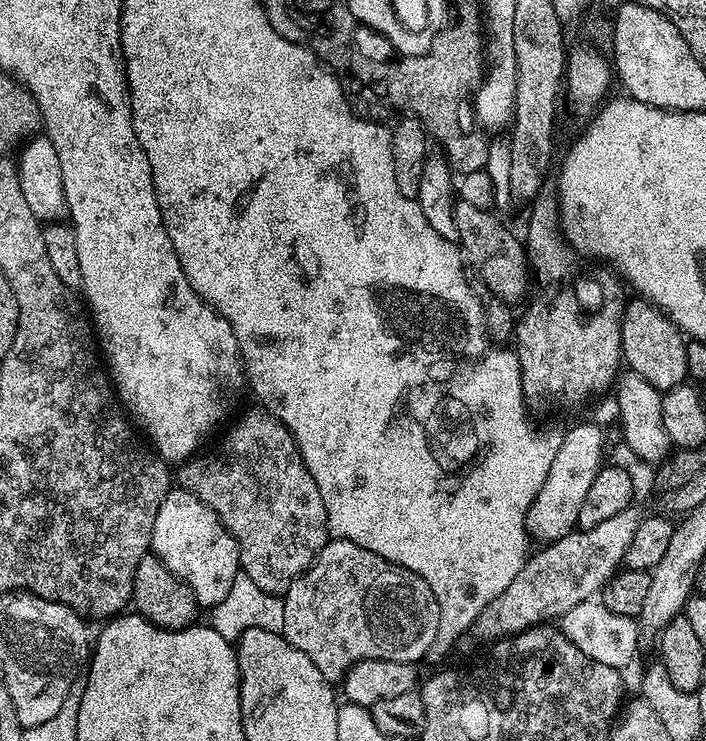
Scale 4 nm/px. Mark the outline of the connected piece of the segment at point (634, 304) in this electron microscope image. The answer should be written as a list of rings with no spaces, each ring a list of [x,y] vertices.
[[[632,298],[625,303],[620,323],[620,354],[630,371],[661,390],[678,387],[688,376],[684,333],[659,308],[643,298]]]

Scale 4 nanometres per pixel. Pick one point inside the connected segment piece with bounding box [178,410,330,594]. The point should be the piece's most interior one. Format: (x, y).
(256, 481)

